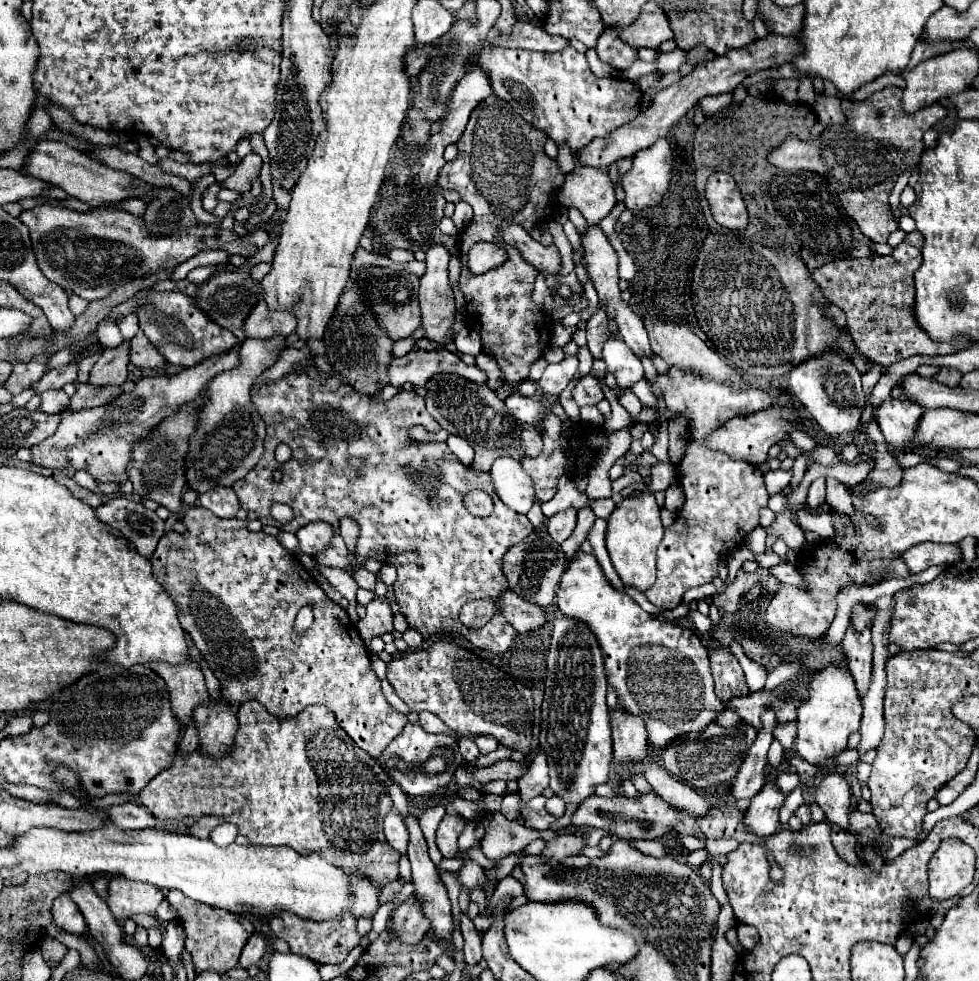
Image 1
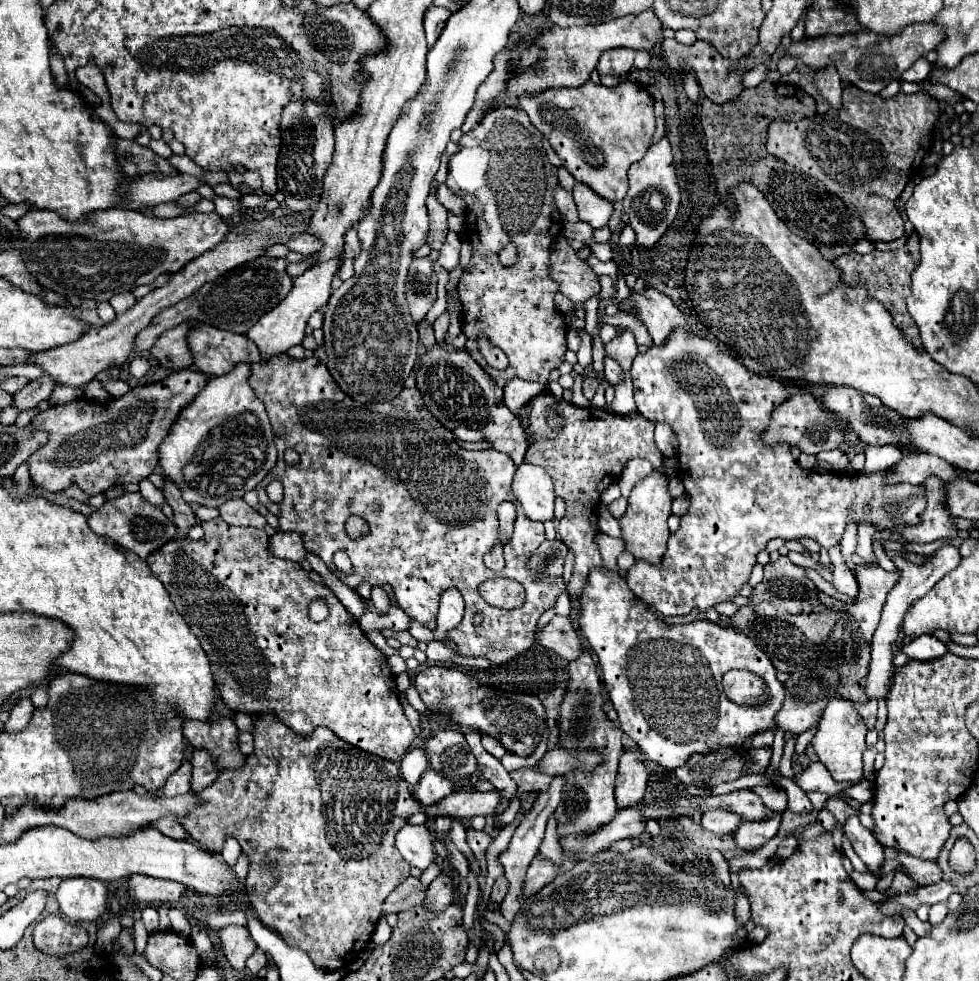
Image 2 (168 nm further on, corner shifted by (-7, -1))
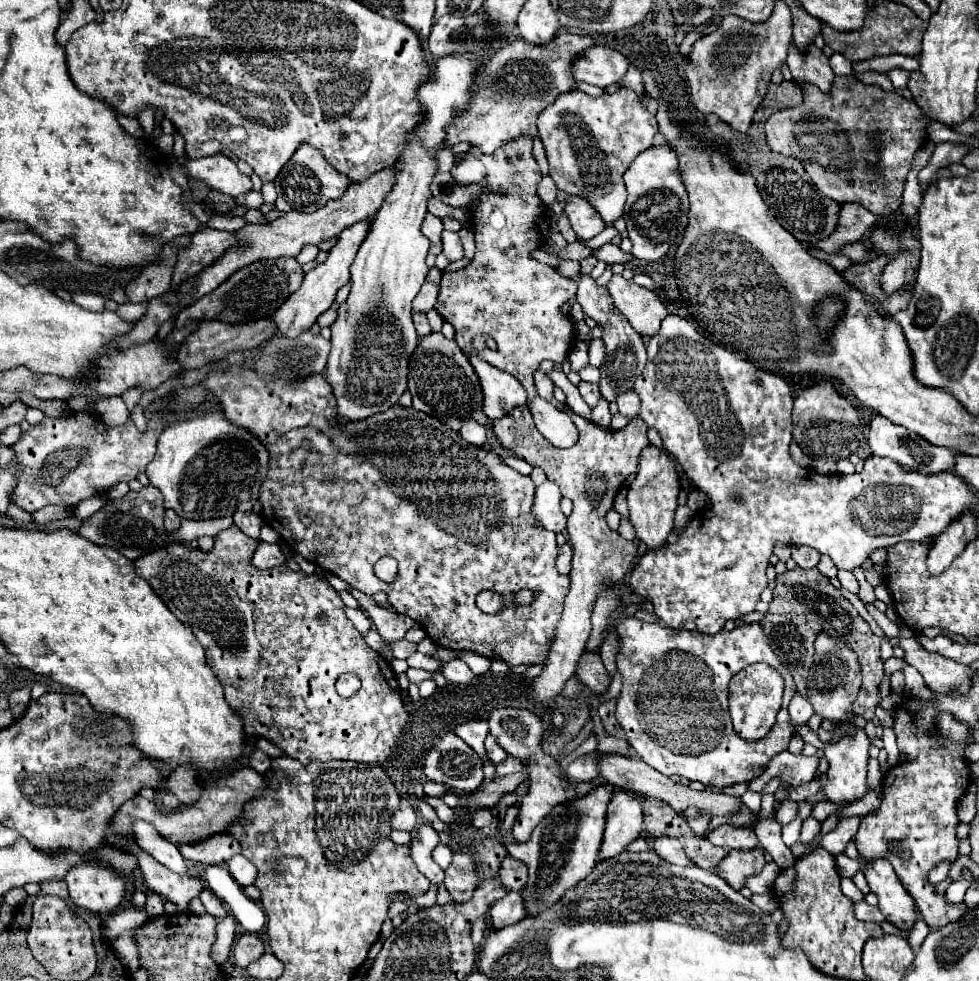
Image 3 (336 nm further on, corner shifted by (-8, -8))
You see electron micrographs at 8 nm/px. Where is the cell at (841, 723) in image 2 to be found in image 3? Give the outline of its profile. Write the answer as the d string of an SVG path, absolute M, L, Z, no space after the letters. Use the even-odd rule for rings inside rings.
M854 725L854 733L852 735L842 735L836 743L828 741L822 743L822 753L828 759L828 781L824 785L824 795L828 801L836 801L836 803L852 803L856 799L862 799L866 795L866 765L868 765L868 735L862 727Z

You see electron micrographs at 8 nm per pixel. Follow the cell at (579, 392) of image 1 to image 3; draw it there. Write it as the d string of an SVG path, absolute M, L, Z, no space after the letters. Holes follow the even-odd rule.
M580 381L578 389L580 389L580 395L582 395L582 399L584 399L584 401L586 401L590 407L594 407L594 405L598 403L598 399L600 399L598 385L592 385L592 383L584 383L584 381Z

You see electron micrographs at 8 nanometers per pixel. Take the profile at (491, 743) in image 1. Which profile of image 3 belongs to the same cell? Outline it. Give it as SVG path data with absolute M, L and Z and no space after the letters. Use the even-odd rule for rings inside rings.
M492 735L486 737L486 753L488 753L492 763L500 763L500 761L504 761L508 757L506 751L502 751L502 747L496 743L496 739Z

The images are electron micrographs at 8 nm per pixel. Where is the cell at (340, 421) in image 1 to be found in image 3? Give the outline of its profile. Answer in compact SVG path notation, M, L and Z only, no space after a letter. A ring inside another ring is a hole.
M212 361L212 363L208 363L208 367L210 367L210 373L204 383L216 395L226 417L236 425L250 429L256 437L262 439L262 443L270 451L270 471L268 471L266 481L262 483L262 489L260 489L262 517L264 517L266 525L270 525L272 529L278 531L278 535L292 547L292 551L296 551L304 559L312 561L314 565L320 565L322 569L338 575L342 581L350 583L354 589L358 589L366 595L386 591L390 605L398 613L408 615L414 621L418 621L422 625L422 629L428 633L428 637L434 643L438 643L440 647L456 649L456 651L474 651L474 653L488 657L490 661L504 661L510 667L516 667L522 663L536 665L536 663L546 661L548 651L550 651L548 641L556 629L556 623L560 621L562 603L568 593L570 579L568 579L568 575L558 575L558 571L554 567L554 559L556 559L554 533L542 529L530 513L532 495L536 489L536 485L532 483L530 477L520 475L518 471L514 471L512 467L502 463L494 451L482 449L482 453L480 453L480 447L474 447L474 445L468 445L466 441L462 441L462 437L454 429L442 425L438 419L434 419L426 413L414 411L412 407L394 405L384 415L374 415L374 417L368 417L366 421L350 421L350 425L336 425L338 421L334 421L334 393L322 373L314 373L310 377L300 377L300 379L286 379L282 375L260 375L252 367L244 367L244 365L218 367L218 363ZM382 557L392 557L398 561L398 577L390 585L380 581L374 575L374 563ZM482 589L494 589L494 591L502 593L504 601L506 601L506 609L496 615L486 615L484 611L480 611L476 607L474 599ZM520 589L530 589L534 593L534 601L526 607L518 607L512 603L512 595Z

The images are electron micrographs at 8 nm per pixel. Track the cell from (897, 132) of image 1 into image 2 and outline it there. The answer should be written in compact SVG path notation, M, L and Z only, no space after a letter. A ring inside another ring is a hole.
M843 86L843 104L837 110L829 110L829 114L815 118L801 118L797 122L791 120L773 120L767 130L767 150L785 160L789 166L795 166L807 176L819 178L833 194L837 194L845 204L851 204L859 210L861 220L867 226L869 240L897 240L905 236L903 218L895 210L895 198L903 192L907 182L911 182L923 158L931 148L931 134L939 116L937 100L925 92L919 94L903 94L899 92L895 98L883 100L877 94L867 94L855 86Z

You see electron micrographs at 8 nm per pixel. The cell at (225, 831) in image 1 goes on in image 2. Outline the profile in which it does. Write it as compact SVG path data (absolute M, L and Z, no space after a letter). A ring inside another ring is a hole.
M227 838L225 846L223 846L223 850L221 850L221 858L223 858L229 866L235 866L237 860L239 860L239 856L241 856L241 846L239 846L239 842L237 842L235 838Z

